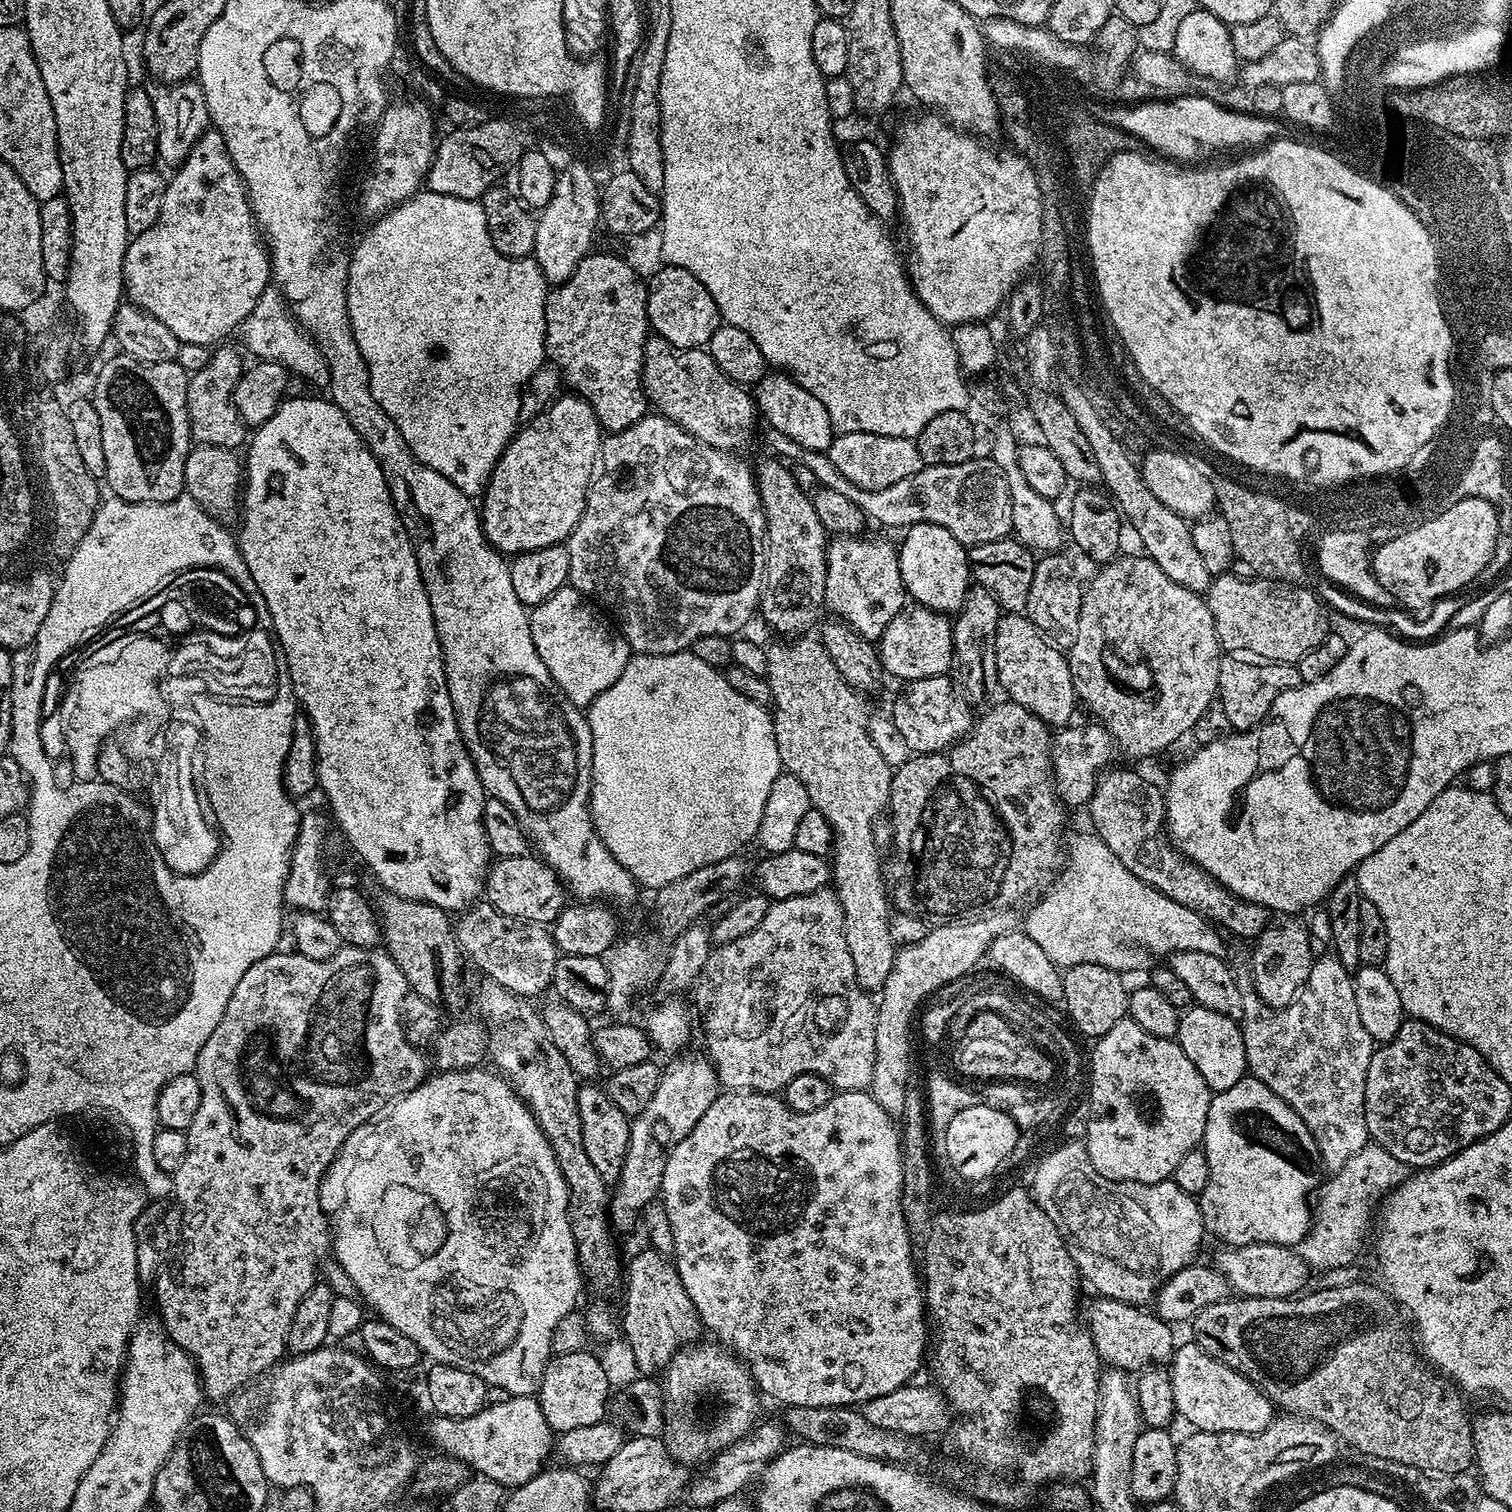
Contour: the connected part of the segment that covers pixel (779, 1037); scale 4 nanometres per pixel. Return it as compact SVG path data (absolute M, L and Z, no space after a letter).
M831 887L818 890L814 894L802 894L785 900L769 903L766 918L745 934L730 942L713 947L706 958L706 964L698 974L695 984L690 989L696 995L696 1012L700 1015L700 1024L704 1027L704 1044L706 1055L716 1068L721 1085L734 1092L779 1093L798 1074L818 1074L830 1082L833 1089L842 1092L858 1092L867 1089L874 1078L874 1026L876 1025L877 1001L858 982L854 974L854 958L850 958L850 949L846 947L846 930L842 918L842 906Z

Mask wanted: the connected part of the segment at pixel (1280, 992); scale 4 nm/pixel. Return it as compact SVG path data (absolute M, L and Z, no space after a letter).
M1300 918L1281 920L1284 920L1281 924L1279 922L1269 924L1268 929L1251 945L1253 948L1252 969L1250 969L1252 985L1262 998L1262 1002L1279 1009L1292 1003L1299 996L1304 983L1310 978L1310 970L1314 963L1309 925L1305 921L1303 924Z

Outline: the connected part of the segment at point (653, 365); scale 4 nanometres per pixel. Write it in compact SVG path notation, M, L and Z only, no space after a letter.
M649 335L644 344L644 390L648 403L659 415L674 422L694 438L706 442L721 452L735 453L735 448L744 448L752 440L752 427L758 424L758 409L747 387L733 384L731 378L716 365L714 358L704 348L679 348L666 338Z

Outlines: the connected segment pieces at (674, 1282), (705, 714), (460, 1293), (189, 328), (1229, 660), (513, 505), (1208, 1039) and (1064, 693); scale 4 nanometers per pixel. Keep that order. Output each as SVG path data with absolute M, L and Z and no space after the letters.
M648 1246L645 1252L638 1253L629 1264L627 1261L626 1287L623 1292L622 1336L624 1332L633 1362L644 1371L641 1373L663 1373L677 1352L695 1345L701 1339L702 1325L698 1310L694 1302L690 1302L686 1286L682 1286L682 1278L675 1263L661 1252L655 1252Z
M691 650L674 654L654 654L653 656L633 655L622 670L618 682L610 686L594 703L586 709L590 734L592 735L592 794L590 811L592 824L596 828L596 836L602 838L606 850L614 854L614 858L636 880L637 885L644 884L649 890L666 886L666 882L675 882L678 878L686 878L686 874L694 874L694 870L702 870L714 862L721 862L741 851L743 844L757 839L759 824L763 811L766 810L767 799L772 788L777 787L782 775L782 765L778 754L778 742L772 725L772 713L758 702L750 702L743 694L738 694L730 682L726 682L723 671L714 666L706 666L702 658L695 656Z
M484 1066L461 1068L455 1072L437 1071L435 1074L425 1078L417 1088L410 1090L405 1096L401 1096L399 1100L392 1101L387 1108L377 1112L372 1119L366 1121L362 1126L358 1126L358 1130L354 1130L350 1134L350 1138L346 1138L346 1142L340 1147L339 1154L334 1158L332 1165L328 1167L328 1172L320 1184L320 1199L324 1202L332 1200L333 1209L331 1208L331 1211L334 1213L332 1252L334 1253L334 1259L342 1270L346 1270L346 1274L350 1274L350 1279L353 1280L354 1286L358 1286L360 1291L360 1300L369 1309L372 1307L376 1311L373 1313L379 1319L390 1322L390 1326L394 1326L394 1330L402 1330L402 1334L406 1334L406 1338L411 1338L414 1342L418 1342L421 1353L427 1359L429 1356L429 1361L437 1364L458 1366L462 1370L470 1370L474 1374L478 1374L478 1378L482 1378L487 1384L502 1386L502 1390L510 1390L512 1396L536 1396L540 1391L542 1374L554 1355L552 1351L554 1326L558 1326L558 1322L562 1322L562 1318L566 1318L566 1314L570 1314L577 1307L576 1299L580 1296L580 1284L582 1288L582 1273L578 1262L578 1254L576 1253L576 1239L570 1230L570 1222L568 1221L568 1187L564 1181L562 1170L554 1158L554 1150L550 1150L550 1142L546 1138L546 1134L542 1134L534 1114L524 1105L522 1097L512 1089L511 1084L500 1075L499 1071L491 1071L487 1072Z
M218 130L204 132L202 138L198 138L198 142L194 142L194 150L190 150L190 154L173 172L176 173L170 176L168 180L166 198L162 198L162 214L158 214L158 222L154 222L154 226L150 226L150 230L131 237L128 241L128 249L124 255L126 296L131 303L139 306L143 312L149 312L154 318L158 318L158 322L162 322L162 326L166 326L166 330L170 330L170 334L177 336L181 344L198 342L199 344L212 346L220 342L215 342L215 340L230 335L232 331L233 335L243 325L244 319L250 314L250 310L254 310L260 295L270 286L272 275L270 252L262 239L262 233L256 223L256 218L252 215L252 203L248 201L248 191L244 185L244 180L238 174L238 170L226 150L226 142Z
M1228 654L1220 661L1218 682L1220 683L1218 703L1222 706L1222 710L1226 710L1226 718L1230 718L1230 726L1237 732L1246 732L1263 724L1278 694L1297 688L1302 681L1296 664L1257 662L1252 658Z
M561 394L557 400L550 405L545 412L532 417L517 431L512 437L510 443L506 446L506 450L498 458L498 462L492 471L492 477L488 480L488 486L482 493L482 501L484 500L484 508L482 504L482 523L484 525L484 537L488 539L488 543L501 554L519 554L521 552L529 552L530 550L538 550L542 546L550 546L551 544L564 544L568 535L574 530L574 526L578 526L578 518L582 518L582 510L586 506L586 494L588 487L592 481L592 471L596 465L596 459L600 453L600 441L602 439L602 429L598 418L594 414L594 410L590 406L590 402L586 402L581 396L575 394Z
M1189 1006L1180 1013L1180 1025L1175 1036L1177 1044L1182 1046L1186 1058L1198 1066L1198 1074L1206 1082L1213 1093L1225 1092L1234 1086L1248 1072L1246 1062L1246 1046L1240 1033L1237 1021L1226 1014L1218 1014L1214 1010L1206 1010L1199 1006Z
M1024 614L1001 615L994 638L994 654L996 655L996 669L998 670L998 684L1004 688L1004 696L1020 704L1026 710L1030 710L1038 718L1042 718L1044 724L1059 730L1073 723L1076 708L1078 709L1078 697L1074 690L1074 682L1070 674L1067 655L1055 644L1051 644Z

